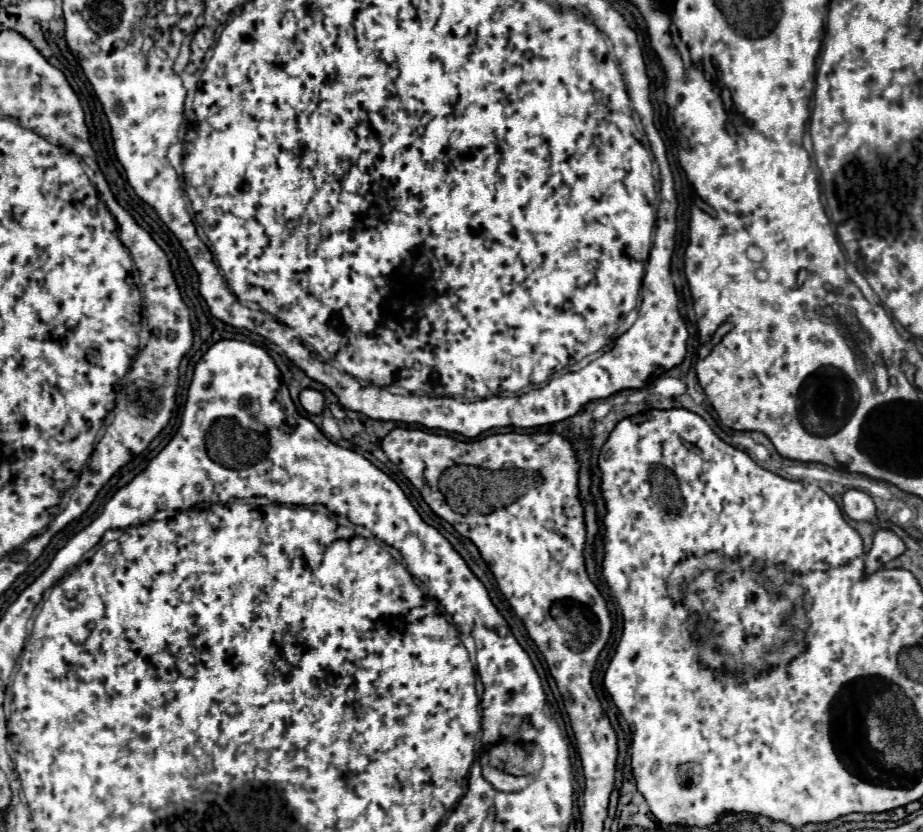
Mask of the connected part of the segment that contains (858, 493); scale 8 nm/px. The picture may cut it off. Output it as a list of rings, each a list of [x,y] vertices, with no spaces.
[[[848,490],[844,494],[842,510],[852,520],[868,520],[866,516],[876,516],[876,506],[872,498],[862,490]]]

